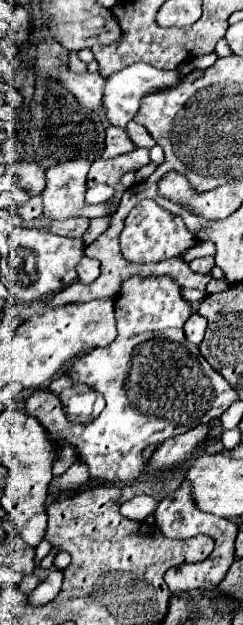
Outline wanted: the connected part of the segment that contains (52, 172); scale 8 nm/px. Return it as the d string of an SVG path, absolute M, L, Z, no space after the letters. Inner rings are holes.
M73 158L73 160L65 160L59 162L51 168L47 168L47 186L43 192L43 214L51 220L63 220L63 218L73 218L73 216L87 216L87 218L97 218L97 216L105 216L111 212L108 202L101 204L88 205L83 202L85 198L85 178L89 172L89 158Z

